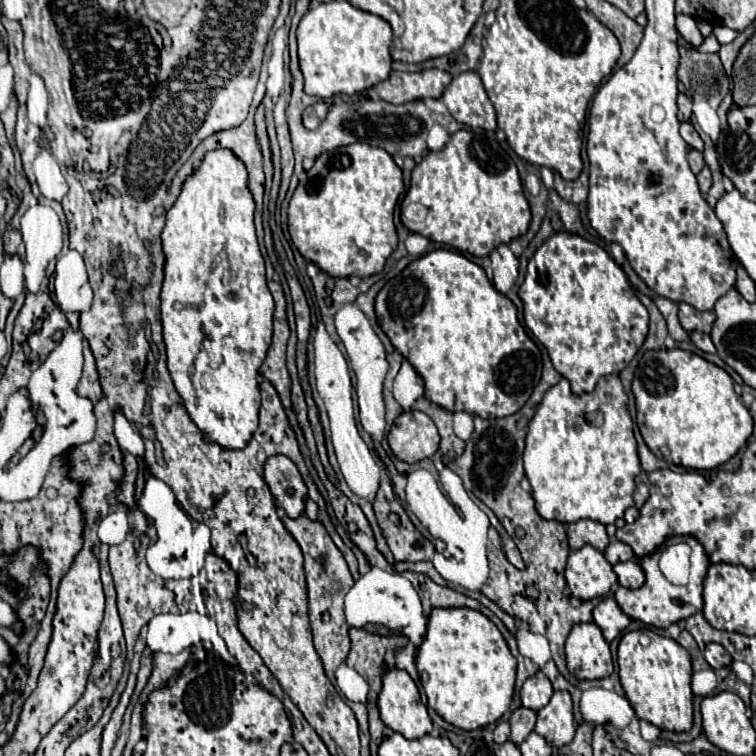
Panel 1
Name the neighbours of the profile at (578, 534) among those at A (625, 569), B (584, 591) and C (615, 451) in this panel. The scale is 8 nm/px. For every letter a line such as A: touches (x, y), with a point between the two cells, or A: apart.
A: apart
B: touches (585, 545)
C: touches (588, 519)

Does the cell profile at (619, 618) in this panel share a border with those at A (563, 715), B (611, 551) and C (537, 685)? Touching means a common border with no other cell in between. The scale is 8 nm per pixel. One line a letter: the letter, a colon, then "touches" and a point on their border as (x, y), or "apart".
A: apart
B: apart
C: apart

